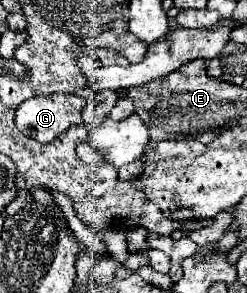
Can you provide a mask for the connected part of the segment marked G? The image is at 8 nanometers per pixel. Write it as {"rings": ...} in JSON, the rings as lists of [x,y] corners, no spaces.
{"rings":[[[76,94],[30,98],[16,110],[16,128],[38,142],[52,142],[66,128],[82,122],[84,104],[86,102]]]}

